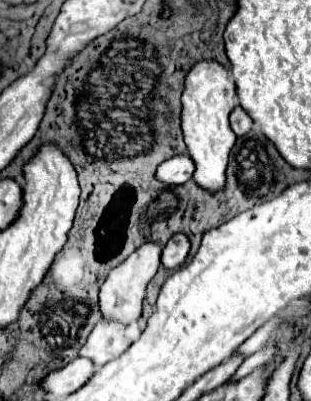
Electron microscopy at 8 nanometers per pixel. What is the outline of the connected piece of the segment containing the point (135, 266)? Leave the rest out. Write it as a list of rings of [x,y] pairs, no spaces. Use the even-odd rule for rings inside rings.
[[[147,241],[133,255],[129,255],[121,265],[111,269],[111,273],[107,275],[107,279],[99,291],[99,307],[101,307],[103,317],[109,317],[109,319],[115,319],[121,323],[131,323],[131,321],[139,319],[147,283],[155,277],[155,273],[159,269],[161,251],[163,251],[163,247],[159,243]]]

